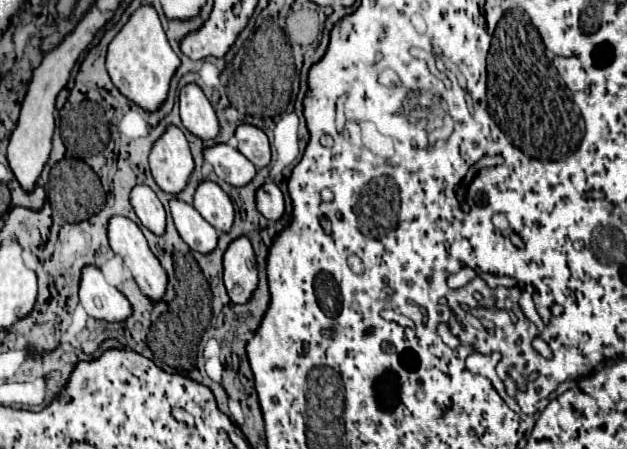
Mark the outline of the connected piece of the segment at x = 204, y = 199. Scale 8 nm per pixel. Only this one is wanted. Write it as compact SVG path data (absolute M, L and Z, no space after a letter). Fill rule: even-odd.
M202 182L198 186L194 208L220 232L228 232L234 224L232 200L216 182Z

